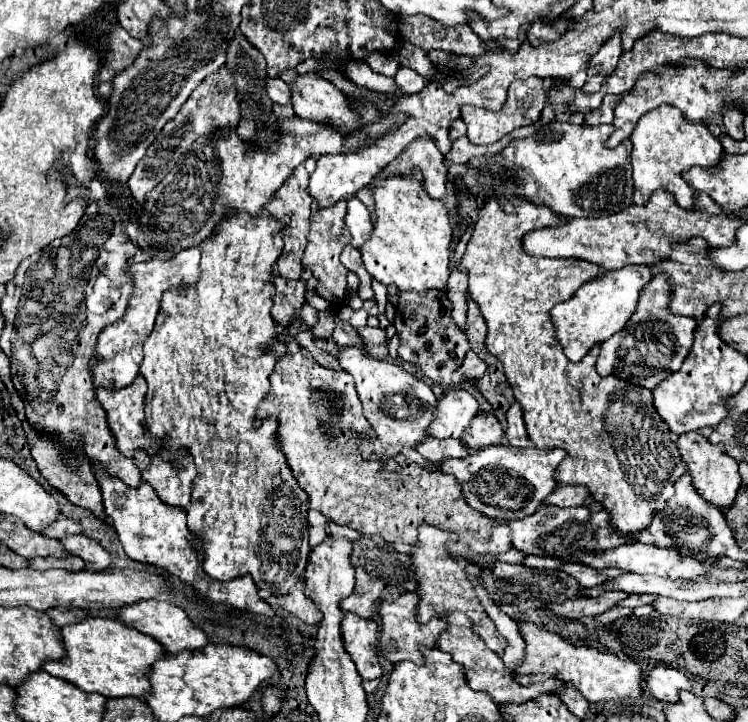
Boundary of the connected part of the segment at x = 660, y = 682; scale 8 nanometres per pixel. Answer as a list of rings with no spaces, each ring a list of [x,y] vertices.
[[[658,665],[650,669],[644,675],[644,683],[646,683],[646,691],[652,697],[656,697],[658,701],[666,701],[666,703],[676,703],[678,693],[682,689],[692,687],[692,679],[688,679],[686,673],[666,667],[666,665]]]

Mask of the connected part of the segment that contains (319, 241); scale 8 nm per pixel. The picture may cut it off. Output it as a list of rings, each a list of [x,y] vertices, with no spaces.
[[[338,201],[332,207],[318,209],[318,213],[310,215],[310,233],[308,233],[308,245],[302,257],[302,267],[312,271],[312,275],[318,279],[316,293],[332,303],[332,309],[340,309],[346,303],[346,273],[348,269],[340,263],[340,253],[350,243],[350,233],[344,223],[346,217],[346,201]]]

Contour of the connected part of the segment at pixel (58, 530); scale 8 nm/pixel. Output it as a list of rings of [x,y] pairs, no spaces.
[[[58,519],[54,521],[54,525],[48,525],[46,529],[40,531],[46,537],[54,537],[54,539],[62,539],[66,535],[74,535],[74,533],[82,533],[82,527],[70,519]]]

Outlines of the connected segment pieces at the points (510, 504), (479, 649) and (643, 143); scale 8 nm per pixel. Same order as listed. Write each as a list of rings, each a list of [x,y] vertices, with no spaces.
[[[490,445],[468,453],[462,459],[450,459],[440,463],[440,471],[456,477],[466,503],[486,517],[496,521],[512,521],[532,515],[546,495],[556,487],[554,471],[560,461],[566,459],[564,449],[540,451],[536,447],[516,449],[508,445]]]
[[[446,611],[442,617],[446,619],[448,627],[446,627],[446,631],[440,633],[440,639],[438,639],[436,647],[446,651],[446,653],[450,653],[452,661],[462,665],[462,671],[466,673],[466,683],[474,691],[488,693],[494,703],[498,703],[498,705],[502,705],[502,703],[526,703],[526,701],[530,701],[530,699],[534,699],[534,697],[538,697],[542,693],[550,693],[552,689],[564,685],[560,679],[548,679],[544,683],[534,683],[534,685],[528,685],[528,687],[518,685],[514,681],[510,669],[502,663],[502,659],[494,651],[490,651],[486,647],[486,643],[472,631],[472,621],[464,613]]]
[[[660,105],[658,109],[646,113],[634,127],[632,135],[632,179],[634,179],[634,203],[636,205],[646,205],[650,195],[656,189],[668,189],[670,193],[676,195],[678,205],[684,209],[690,209],[694,205],[694,189],[686,185],[682,179],[682,173],[694,165],[700,167],[716,167],[724,149],[718,137],[714,137],[708,127],[694,125],[692,121],[686,121],[682,117],[682,111],[672,107],[672,105]]]

